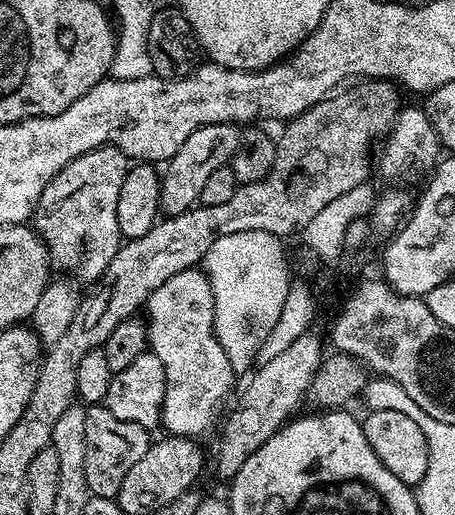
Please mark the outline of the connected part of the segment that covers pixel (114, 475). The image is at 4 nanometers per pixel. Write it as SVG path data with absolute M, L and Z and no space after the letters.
M92 405L84 412L86 417L86 485L97 499L116 499L122 489L126 473L130 473L150 445L149 428L121 421L103 405Z

